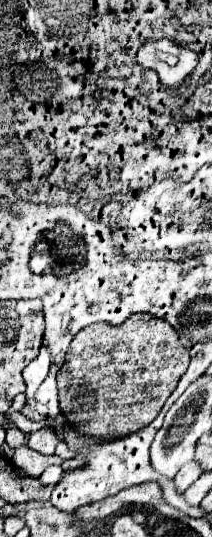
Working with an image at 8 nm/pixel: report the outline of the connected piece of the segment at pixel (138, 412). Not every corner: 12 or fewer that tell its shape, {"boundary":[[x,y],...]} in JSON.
{"boundary":[[152,314],[90,324],[58,372],[78,434],[146,428],[186,372]]}

